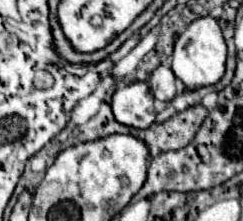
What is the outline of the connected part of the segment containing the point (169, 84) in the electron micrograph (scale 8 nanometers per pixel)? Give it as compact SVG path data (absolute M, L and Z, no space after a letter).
M158 65L148 81L152 93L160 101L170 101L176 95L176 77L168 65Z

